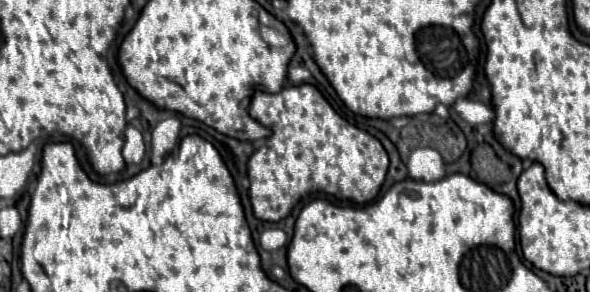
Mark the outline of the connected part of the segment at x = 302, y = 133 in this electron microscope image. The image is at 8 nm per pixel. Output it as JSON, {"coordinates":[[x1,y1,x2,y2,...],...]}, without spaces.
{"coordinates":[[308,83,290,85,278,93,256,91,252,97,250,115,264,127,272,129,272,135,258,151,252,153,248,161,250,203,258,219,262,221,284,219,296,207,296,203,312,191,324,191,354,203,366,203,378,195,390,163,386,149,368,131,362,131,356,125,350,125,346,119,342,119,314,85]]}

